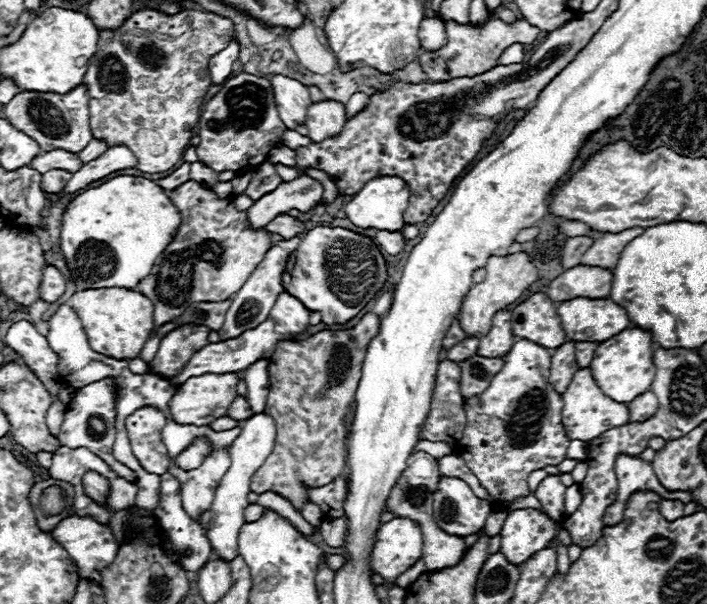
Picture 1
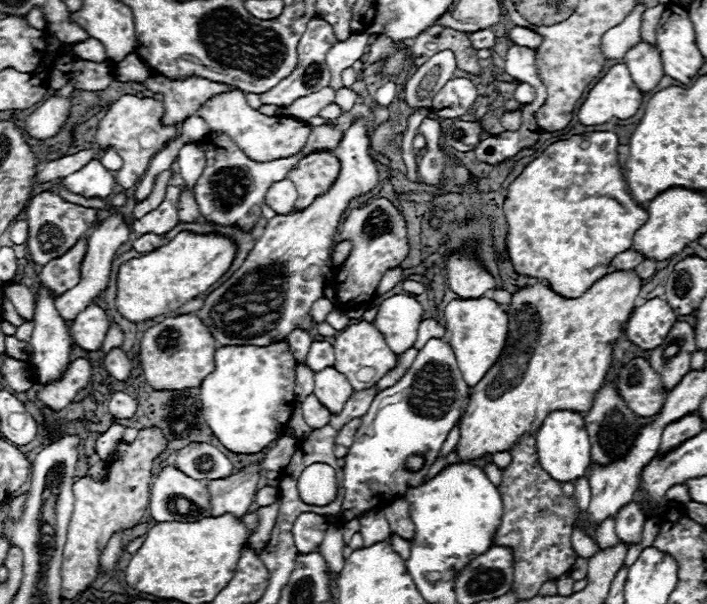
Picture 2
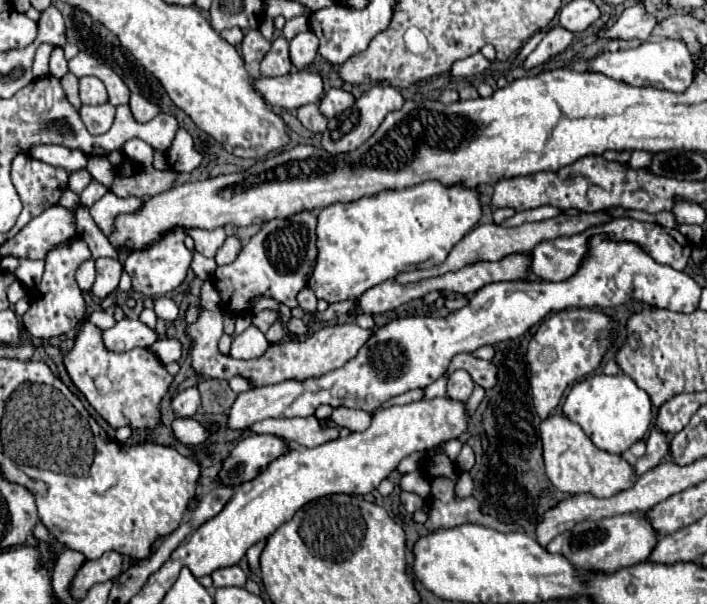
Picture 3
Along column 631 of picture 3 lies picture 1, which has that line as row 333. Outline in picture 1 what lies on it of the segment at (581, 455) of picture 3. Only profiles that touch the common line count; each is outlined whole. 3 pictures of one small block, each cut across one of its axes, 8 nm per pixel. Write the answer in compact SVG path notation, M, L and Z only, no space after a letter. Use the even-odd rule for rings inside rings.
M524 252L512 254L512 256L492 256L486 264L486 280L480 284L474 284L470 288L470 292L464 296L462 302L462 310L458 316L460 328L468 334L468 336L484 336L486 332L490 332L492 328L492 318L496 312L504 310L508 304L516 302L538 278L536 268L532 266L530 258Z

